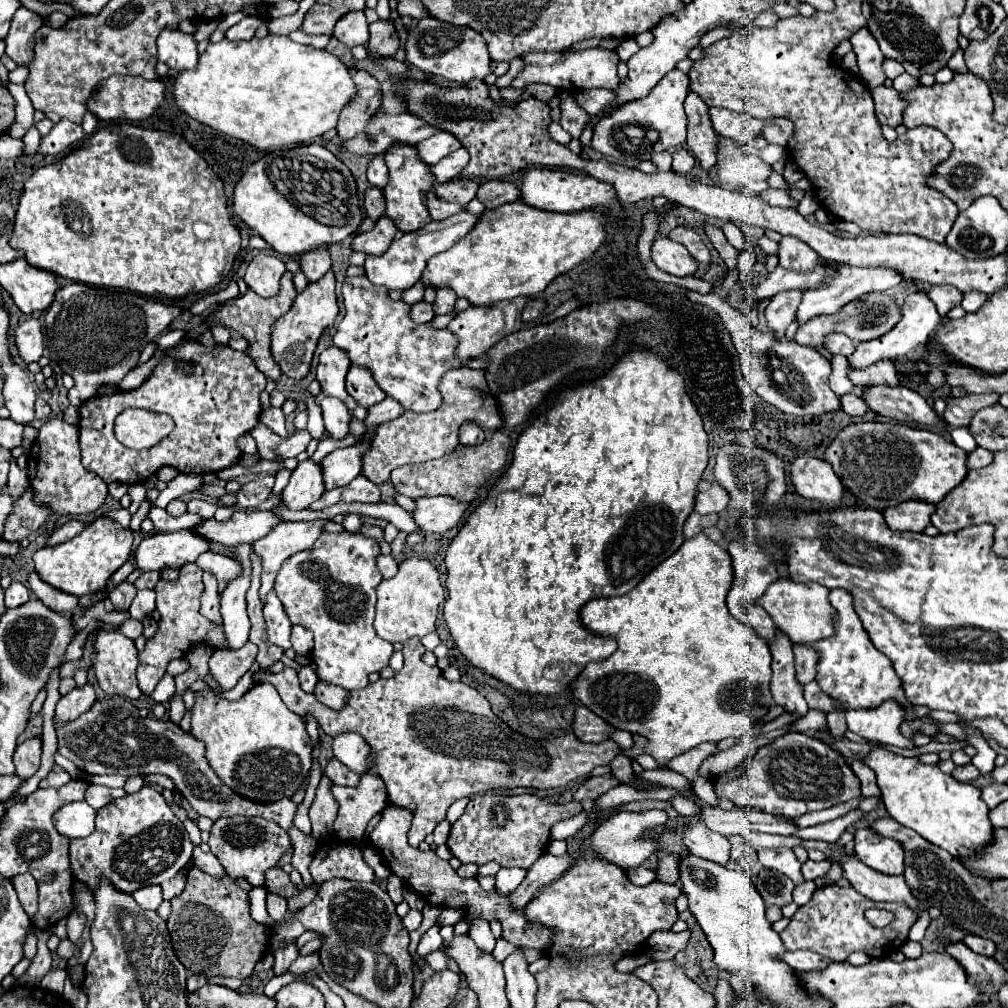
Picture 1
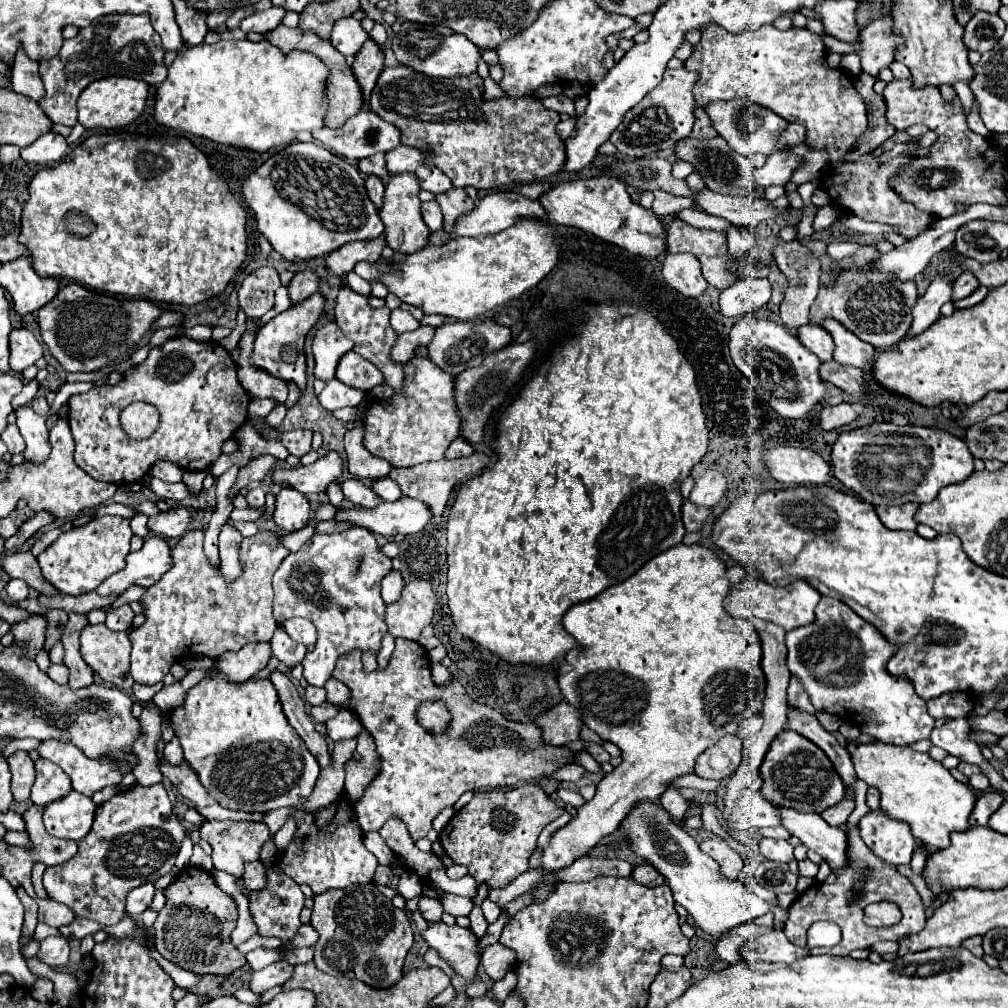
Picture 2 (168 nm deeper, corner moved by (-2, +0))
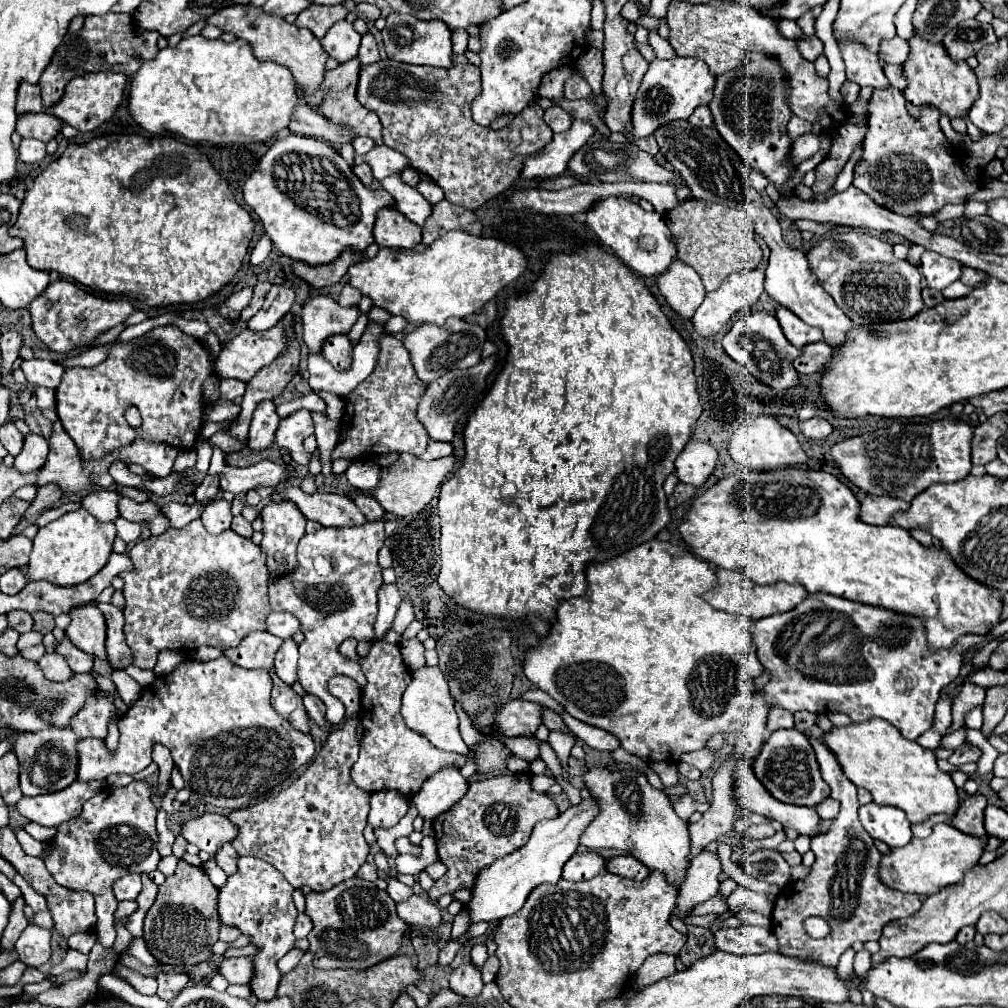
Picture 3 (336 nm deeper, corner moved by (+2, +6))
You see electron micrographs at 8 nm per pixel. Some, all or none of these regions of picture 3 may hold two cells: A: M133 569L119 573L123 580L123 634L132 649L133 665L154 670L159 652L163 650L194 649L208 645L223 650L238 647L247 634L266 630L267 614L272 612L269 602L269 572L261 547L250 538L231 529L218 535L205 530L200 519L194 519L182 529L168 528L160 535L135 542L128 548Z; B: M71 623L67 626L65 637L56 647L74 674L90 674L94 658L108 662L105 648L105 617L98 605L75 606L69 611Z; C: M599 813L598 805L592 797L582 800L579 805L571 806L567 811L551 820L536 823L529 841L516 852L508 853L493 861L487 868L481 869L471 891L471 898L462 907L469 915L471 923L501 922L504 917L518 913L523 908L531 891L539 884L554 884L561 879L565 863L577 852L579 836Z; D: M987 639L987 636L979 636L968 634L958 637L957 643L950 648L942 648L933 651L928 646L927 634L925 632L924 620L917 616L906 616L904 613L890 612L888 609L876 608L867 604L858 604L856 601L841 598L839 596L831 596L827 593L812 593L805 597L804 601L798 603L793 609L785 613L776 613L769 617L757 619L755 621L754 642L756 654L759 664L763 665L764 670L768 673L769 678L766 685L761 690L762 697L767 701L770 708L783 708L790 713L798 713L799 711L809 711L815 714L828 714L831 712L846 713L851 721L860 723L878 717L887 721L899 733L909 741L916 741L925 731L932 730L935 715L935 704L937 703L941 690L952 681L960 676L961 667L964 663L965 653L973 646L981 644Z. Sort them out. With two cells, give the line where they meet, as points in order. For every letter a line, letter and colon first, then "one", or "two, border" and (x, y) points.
A: one
B: two, border (65, 636), (79, 648), (93, 658)
C: one
D: one

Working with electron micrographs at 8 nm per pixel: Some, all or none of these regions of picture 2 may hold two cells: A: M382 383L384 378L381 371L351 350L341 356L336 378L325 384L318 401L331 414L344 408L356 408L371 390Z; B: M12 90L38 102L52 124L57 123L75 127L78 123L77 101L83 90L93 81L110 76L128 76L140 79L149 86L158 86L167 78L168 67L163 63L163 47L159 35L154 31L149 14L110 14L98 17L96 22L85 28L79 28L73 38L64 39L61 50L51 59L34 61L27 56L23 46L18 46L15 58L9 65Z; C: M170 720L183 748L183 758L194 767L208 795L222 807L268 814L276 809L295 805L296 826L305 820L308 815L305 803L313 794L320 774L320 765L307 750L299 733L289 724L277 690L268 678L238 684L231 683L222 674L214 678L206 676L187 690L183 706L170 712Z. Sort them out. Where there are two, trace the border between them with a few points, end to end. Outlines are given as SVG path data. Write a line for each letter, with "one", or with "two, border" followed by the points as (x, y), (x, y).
A: two, border (336, 378), (352, 386), (367, 394)
B: two, border (38, 61), (38, 74), (44, 88), (44, 93), (38, 101)
C: one

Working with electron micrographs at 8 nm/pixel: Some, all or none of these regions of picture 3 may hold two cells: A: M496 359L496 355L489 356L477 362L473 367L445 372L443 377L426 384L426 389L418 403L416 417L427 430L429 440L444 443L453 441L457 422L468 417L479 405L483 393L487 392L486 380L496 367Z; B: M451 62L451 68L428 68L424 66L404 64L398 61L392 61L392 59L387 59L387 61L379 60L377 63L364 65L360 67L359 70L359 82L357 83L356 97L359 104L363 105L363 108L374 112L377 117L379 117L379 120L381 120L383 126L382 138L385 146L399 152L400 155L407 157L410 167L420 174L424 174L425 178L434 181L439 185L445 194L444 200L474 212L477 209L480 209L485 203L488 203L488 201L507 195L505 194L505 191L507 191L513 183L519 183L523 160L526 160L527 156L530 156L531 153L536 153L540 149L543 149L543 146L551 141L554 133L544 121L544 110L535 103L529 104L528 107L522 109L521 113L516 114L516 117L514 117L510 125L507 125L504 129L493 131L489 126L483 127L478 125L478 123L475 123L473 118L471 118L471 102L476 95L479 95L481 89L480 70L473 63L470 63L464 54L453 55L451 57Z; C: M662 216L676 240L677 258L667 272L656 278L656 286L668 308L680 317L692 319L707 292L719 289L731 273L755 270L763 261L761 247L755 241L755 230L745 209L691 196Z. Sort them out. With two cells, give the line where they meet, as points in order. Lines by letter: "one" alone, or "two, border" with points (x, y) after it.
A: one
B: one
C: two, border (677, 258), (680, 258), (695, 271), (707, 291)

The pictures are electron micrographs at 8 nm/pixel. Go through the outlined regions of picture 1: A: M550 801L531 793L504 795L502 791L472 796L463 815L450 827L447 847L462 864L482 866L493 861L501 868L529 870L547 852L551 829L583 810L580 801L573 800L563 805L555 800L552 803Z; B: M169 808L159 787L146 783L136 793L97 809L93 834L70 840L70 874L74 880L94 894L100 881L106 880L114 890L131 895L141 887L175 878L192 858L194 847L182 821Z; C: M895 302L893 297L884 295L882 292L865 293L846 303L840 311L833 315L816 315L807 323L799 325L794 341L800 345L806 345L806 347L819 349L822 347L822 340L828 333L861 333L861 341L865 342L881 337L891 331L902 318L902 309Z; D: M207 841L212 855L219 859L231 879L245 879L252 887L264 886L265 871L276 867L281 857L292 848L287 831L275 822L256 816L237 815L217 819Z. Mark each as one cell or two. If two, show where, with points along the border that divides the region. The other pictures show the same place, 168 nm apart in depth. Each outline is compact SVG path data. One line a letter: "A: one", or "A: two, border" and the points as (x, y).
A: one
B: one
C: one
D: one

